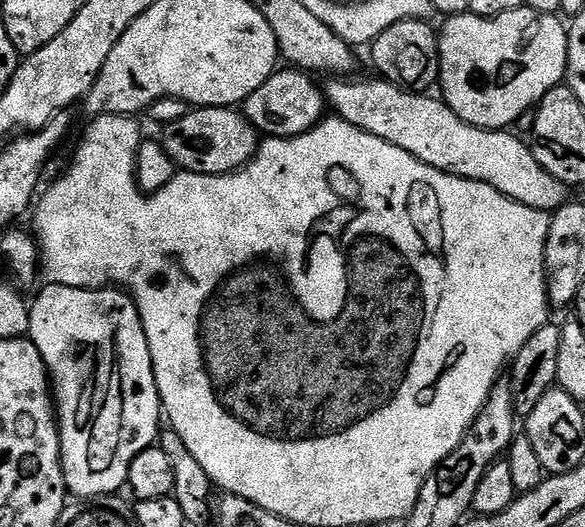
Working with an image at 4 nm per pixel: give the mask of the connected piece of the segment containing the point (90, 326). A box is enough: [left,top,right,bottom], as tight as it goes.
[29,283,161,499]

